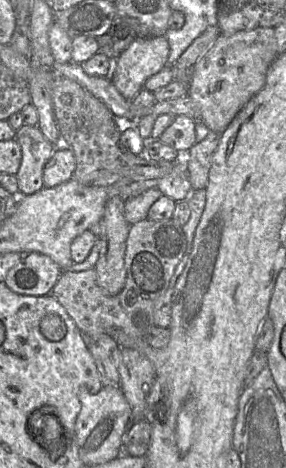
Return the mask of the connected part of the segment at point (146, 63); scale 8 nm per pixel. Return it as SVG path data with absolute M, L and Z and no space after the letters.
M165 36L137 37L114 61L111 81L129 101L152 75L167 66L170 46Z

